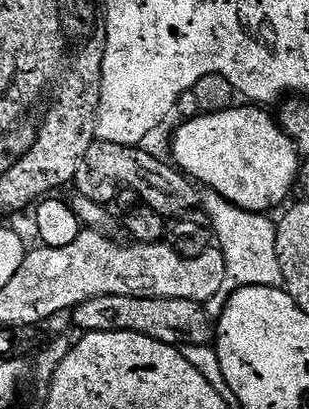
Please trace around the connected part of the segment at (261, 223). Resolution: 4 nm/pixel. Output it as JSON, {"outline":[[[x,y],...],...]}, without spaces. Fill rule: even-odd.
{"outline":[[[206,190],[200,196],[199,203],[211,217],[215,243],[221,248],[227,265],[227,273],[223,273],[223,285],[219,285],[219,293],[215,293],[215,297],[211,297],[203,305],[207,317],[216,321],[221,318],[229,298],[239,289],[282,286],[283,273],[279,269],[277,229],[274,220],[268,214],[244,211],[242,207],[237,207],[214,191]]]}

